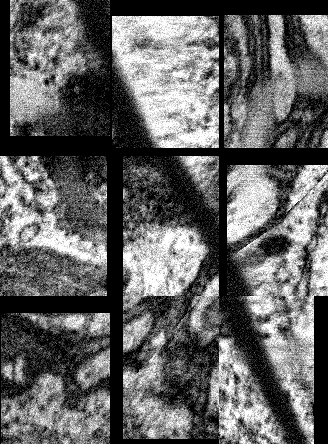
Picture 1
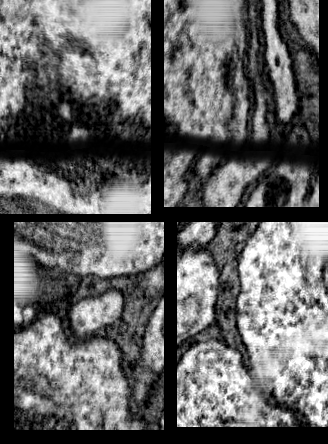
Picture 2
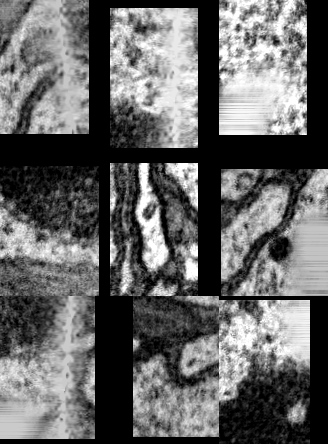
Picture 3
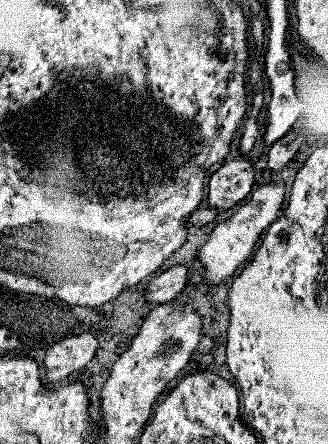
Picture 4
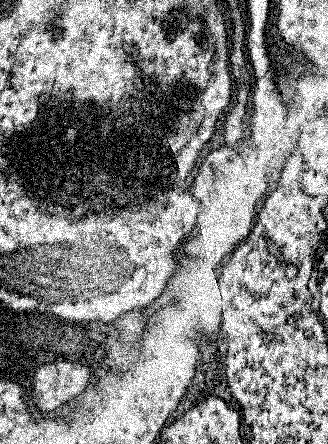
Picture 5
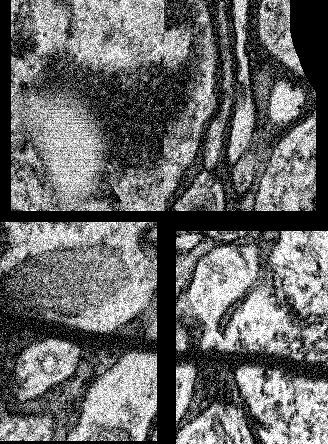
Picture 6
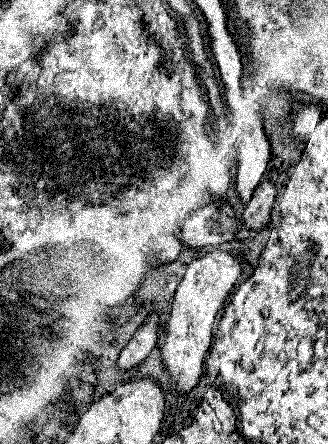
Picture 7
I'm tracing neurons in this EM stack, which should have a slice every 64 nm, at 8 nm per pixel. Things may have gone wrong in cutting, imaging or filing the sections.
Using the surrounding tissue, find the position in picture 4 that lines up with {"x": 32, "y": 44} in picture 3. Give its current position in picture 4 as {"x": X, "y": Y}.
{"x": 161, "y": 343}

